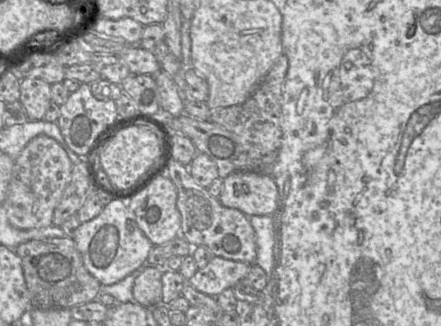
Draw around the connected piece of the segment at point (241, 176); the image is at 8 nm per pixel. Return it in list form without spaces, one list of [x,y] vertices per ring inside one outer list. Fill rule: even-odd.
[[[254,171],[235,172],[224,178],[224,189],[219,201],[223,206],[236,208],[246,216],[273,215],[278,209],[278,187],[269,174]]]

